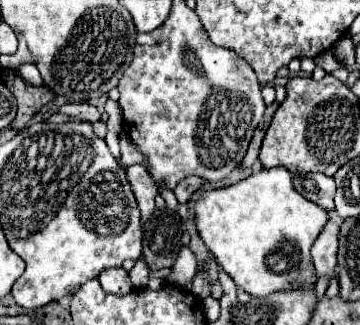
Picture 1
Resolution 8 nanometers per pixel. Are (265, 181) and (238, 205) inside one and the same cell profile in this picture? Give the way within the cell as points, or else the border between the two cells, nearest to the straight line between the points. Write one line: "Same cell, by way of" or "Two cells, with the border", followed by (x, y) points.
Same cell, by way of (261, 204)

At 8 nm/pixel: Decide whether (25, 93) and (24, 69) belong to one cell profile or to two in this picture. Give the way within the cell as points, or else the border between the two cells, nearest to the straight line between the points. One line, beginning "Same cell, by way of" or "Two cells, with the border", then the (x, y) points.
Two cells, with the border (17, 69), (19, 71), (19, 74), (21, 75), (21, 78), (25, 79), (25, 82), (34, 85), (44, 85)

